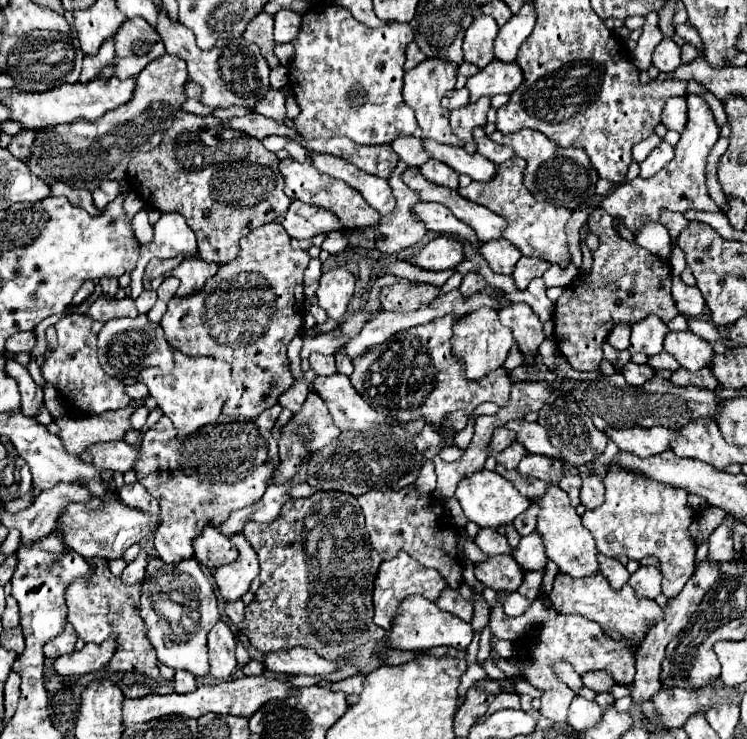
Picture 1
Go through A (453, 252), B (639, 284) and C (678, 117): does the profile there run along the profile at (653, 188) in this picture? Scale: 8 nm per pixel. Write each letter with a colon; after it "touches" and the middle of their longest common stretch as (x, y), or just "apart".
A: apart
B: touches (607, 212)
C: touches (687, 114)

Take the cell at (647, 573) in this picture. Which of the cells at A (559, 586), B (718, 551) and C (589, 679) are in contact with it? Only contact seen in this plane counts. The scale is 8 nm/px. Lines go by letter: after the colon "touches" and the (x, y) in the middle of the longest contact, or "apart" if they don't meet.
A: touches (636, 595)
B: apart
C: apart

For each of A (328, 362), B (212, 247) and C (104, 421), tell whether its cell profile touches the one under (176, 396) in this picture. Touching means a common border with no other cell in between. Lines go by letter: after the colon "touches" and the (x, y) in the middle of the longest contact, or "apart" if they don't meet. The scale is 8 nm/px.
A: apart
B: apart
C: apart

